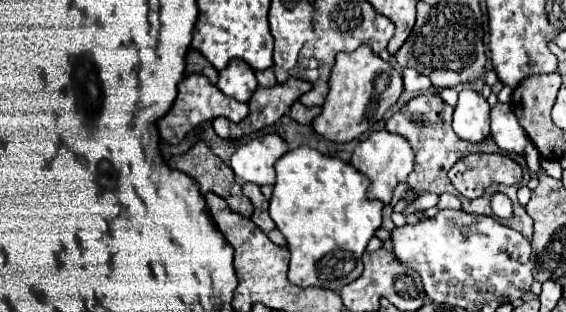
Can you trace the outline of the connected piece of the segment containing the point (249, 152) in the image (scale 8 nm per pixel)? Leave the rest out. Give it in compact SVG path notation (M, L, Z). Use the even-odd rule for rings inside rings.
M267 134L237 148L229 160L229 166L235 172L235 176L243 182L253 182L257 186L275 184L273 164L287 150L287 142L281 136Z

